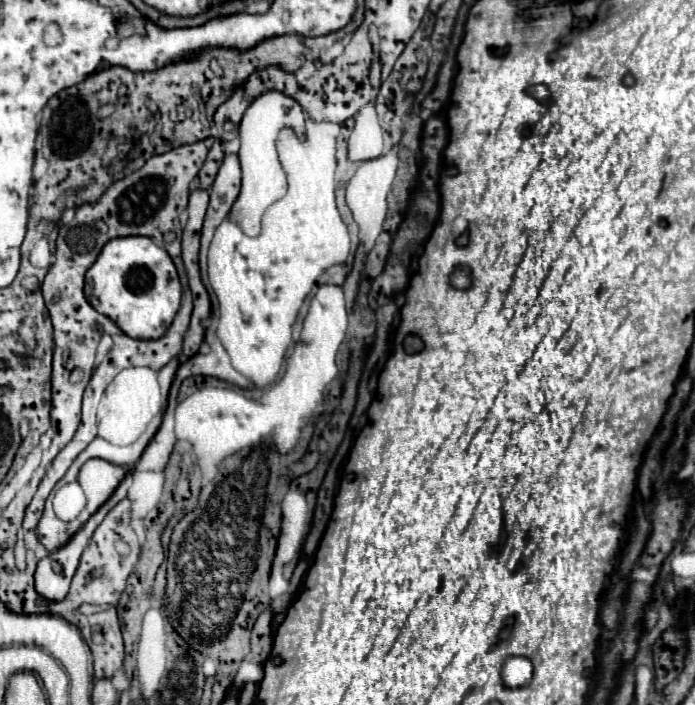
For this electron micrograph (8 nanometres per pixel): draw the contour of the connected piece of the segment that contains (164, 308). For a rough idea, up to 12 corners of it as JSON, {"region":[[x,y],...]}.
{"region":[[150,237],[108,241],[84,293],[132,339],[162,337],[182,299]]}

